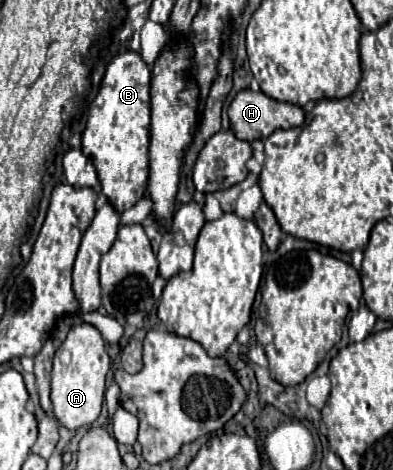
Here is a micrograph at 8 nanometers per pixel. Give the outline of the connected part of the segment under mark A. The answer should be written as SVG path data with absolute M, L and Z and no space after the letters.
M75 325L67 333L67 339L55 351L53 371L51 371L51 403L53 417L59 425L75 431L89 427L101 413L101 403L105 397L105 377L111 369L111 359L105 351L105 341L101 333L89 325Z

